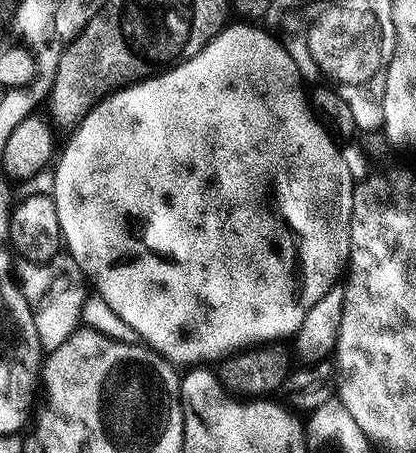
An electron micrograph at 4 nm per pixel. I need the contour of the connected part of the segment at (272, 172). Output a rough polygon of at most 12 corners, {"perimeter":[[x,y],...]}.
{"perimeter":[[237,22],[52,167],[65,250],[149,350],[293,336],[356,183]]}

